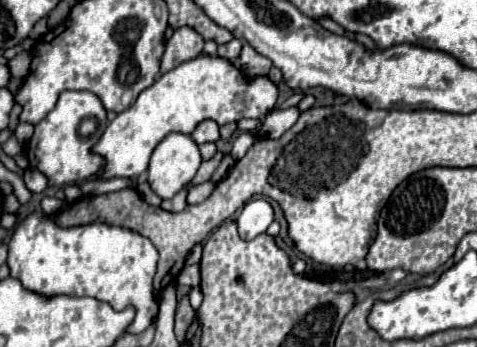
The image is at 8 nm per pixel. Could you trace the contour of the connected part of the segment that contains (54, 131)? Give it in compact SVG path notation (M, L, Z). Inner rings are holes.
M66 90L64 94L60 94L56 108L36 124L34 136L26 146L26 156L30 160L30 166L38 168L48 178L50 186L76 184L90 176L96 176L96 170L100 170L100 158L92 158L88 150L92 150L104 126L106 126L106 110L100 98L96 98L96 94L88 94L86 90ZM82 118L96 118L98 122L98 130L90 138L78 136L78 126Z

